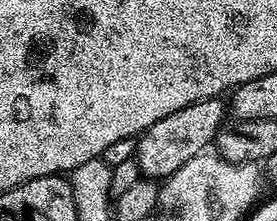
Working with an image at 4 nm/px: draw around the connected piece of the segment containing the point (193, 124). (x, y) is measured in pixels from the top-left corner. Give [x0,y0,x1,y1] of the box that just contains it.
[135,97,227,179]

